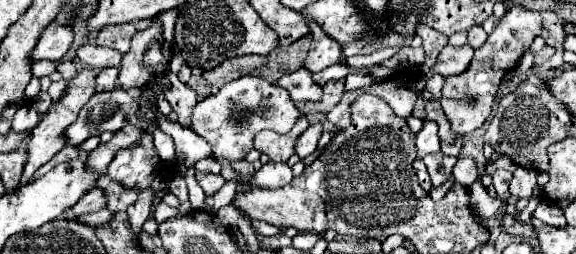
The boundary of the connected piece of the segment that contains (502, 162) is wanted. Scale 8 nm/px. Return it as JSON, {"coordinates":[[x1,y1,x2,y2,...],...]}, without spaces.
{"coordinates":[[502,154,502,156,498,156,494,162,490,162,488,166,486,166,486,174,492,174,494,170,500,170,500,168,504,168,504,170,510,170,510,172,514,172,514,168,516,168,516,164,510,160,510,156,506,156,506,154]]}

